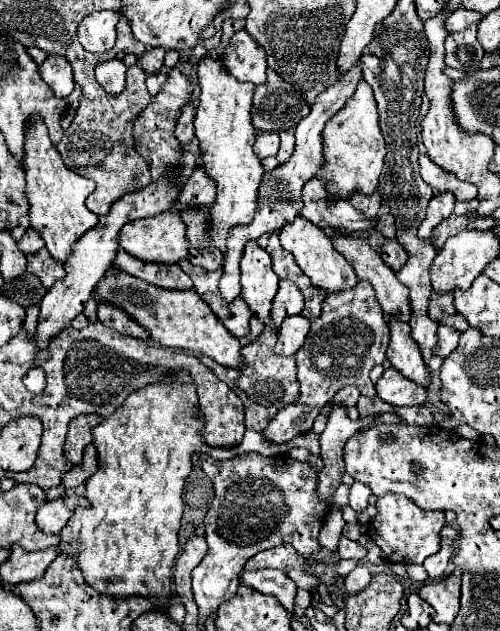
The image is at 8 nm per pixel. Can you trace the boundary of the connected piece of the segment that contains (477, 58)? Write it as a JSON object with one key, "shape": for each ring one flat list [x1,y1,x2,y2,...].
{"shape":[[470,25,464,33,452,33,446,39,446,65,460,69,468,75,480,69,484,47,478,41,478,25]]}

